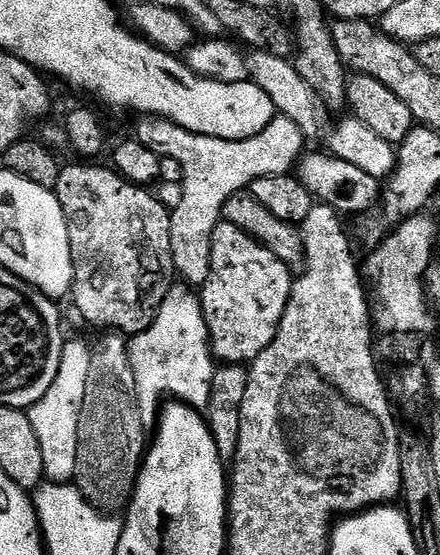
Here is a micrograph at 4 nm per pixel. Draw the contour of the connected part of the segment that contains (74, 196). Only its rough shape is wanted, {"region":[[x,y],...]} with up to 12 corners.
{"region":[[102,163],[63,164],[72,302],[148,331],[176,281],[171,210]]}

